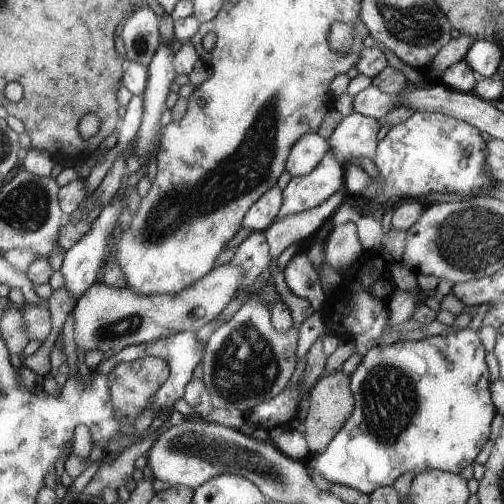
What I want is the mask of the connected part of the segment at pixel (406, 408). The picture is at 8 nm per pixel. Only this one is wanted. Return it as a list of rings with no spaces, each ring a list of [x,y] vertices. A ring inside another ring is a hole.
[[[469,327],[462,330],[450,329],[450,333],[446,338],[440,335],[429,336],[424,338],[424,340],[418,341],[398,341],[391,346],[377,345],[371,350],[368,350],[367,354],[363,356],[358,369],[353,374],[350,374],[353,398],[356,400],[356,408],[353,410],[353,415],[345,423],[344,428],[337,437],[329,443],[329,446],[324,452],[311,455],[305,461],[310,476],[313,472],[318,472],[318,474],[322,475],[332,485],[351,487],[369,496],[377,489],[381,489],[386,485],[393,486],[399,477],[407,473],[418,475],[425,471],[437,469],[460,475],[462,469],[475,463],[479,452],[490,439],[491,423],[497,414],[490,393],[489,373],[485,362],[487,354],[480,338],[478,338],[477,332],[471,330]]]

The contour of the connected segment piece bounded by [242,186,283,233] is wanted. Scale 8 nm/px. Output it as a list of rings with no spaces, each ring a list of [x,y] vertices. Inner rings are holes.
[[[278,186],[270,188],[257,202],[252,204],[250,212],[243,219],[242,227],[252,232],[262,232],[278,218],[283,204],[283,191]]]

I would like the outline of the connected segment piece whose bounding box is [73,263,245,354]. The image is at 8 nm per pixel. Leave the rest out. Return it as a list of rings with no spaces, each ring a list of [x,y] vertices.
[[[231,263],[216,266],[195,286],[179,294],[142,295],[133,288],[113,288],[104,282],[94,284],[76,302],[74,314],[74,342],[84,353],[99,350],[104,354],[118,353],[130,345],[152,343],[164,335],[191,331],[198,333],[234,299],[245,278],[242,267]]]

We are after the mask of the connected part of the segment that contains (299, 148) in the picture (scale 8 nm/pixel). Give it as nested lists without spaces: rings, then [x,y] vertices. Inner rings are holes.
[[[317,132],[307,133],[293,146],[293,151],[286,162],[286,171],[292,177],[308,175],[328,150],[328,142],[322,136]]]

